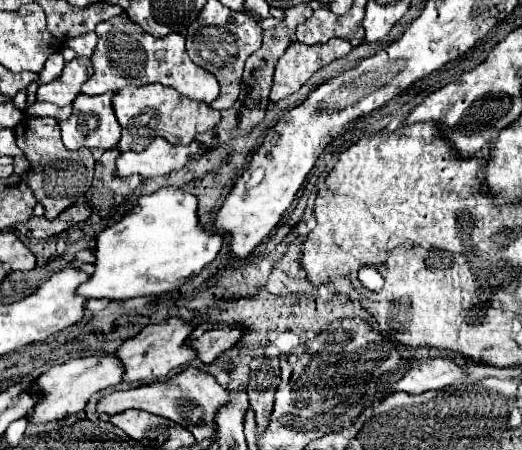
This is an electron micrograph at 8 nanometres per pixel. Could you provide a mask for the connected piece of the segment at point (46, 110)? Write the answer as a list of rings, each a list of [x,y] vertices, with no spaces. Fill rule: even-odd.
[[[35,103],[33,107],[29,107],[27,111],[29,115],[35,115],[35,117],[53,117],[53,119],[67,119],[71,115],[71,105],[67,107],[57,107],[53,103]]]

